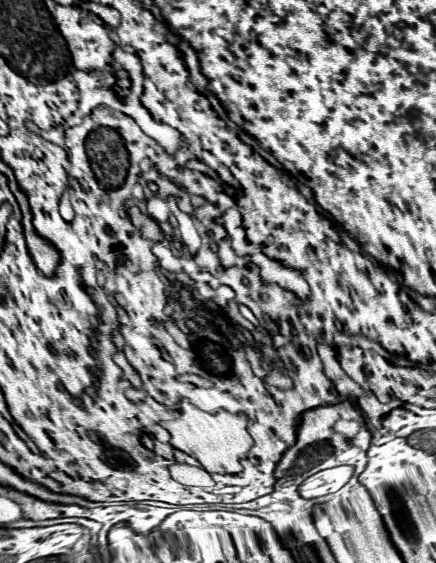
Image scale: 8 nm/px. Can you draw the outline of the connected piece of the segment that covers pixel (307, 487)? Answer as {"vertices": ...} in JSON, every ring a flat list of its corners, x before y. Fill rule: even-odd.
{"vertices":[[335,466,329,470,321,470,313,476,309,476,301,486,299,486,299,494,303,498,319,498,331,492,337,492,341,486,345,486,349,482,349,478,353,476,353,466]]}

